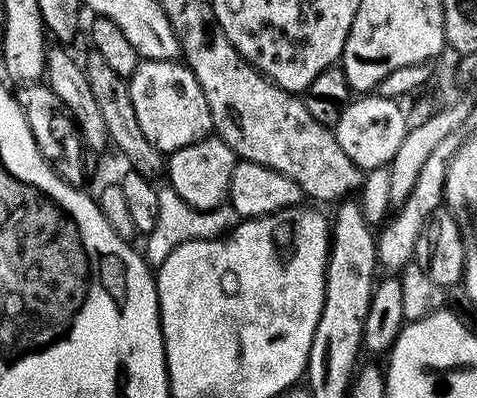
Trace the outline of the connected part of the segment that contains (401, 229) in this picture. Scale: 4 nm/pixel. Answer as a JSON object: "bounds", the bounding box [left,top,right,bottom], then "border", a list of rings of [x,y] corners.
{"bounds":[376,132,461,272],"border":[[[453,132],[435,146],[434,152],[427,158],[422,172],[418,172],[418,180],[412,185],[412,190],[408,193],[408,197],[399,203],[397,210],[400,211],[398,211],[397,214],[395,211],[395,213],[383,223],[382,229],[379,231],[376,239],[376,257],[379,265],[383,267],[383,269],[384,266],[388,269],[385,271],[399,272],[403,270],[409,262],[415,259],[416,244],[422,228],[428,223],[428,219],[432,217],[433,212],[441,209],[444,200],[444,185],[446,184],[448,166],[452,162],[452,157],[460,151],[461,141],[461,135]]]}

